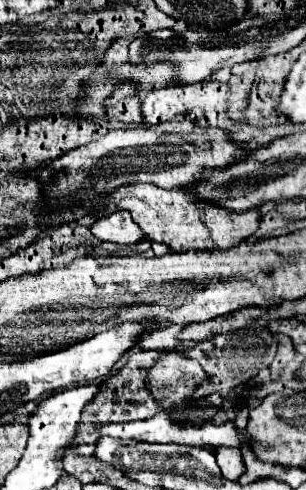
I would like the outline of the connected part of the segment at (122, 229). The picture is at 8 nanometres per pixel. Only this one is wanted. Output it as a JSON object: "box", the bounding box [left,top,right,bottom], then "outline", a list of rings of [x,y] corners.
{"box":[89,209,143,245],"outline":[[[125,209],[99,217],[89,229],[95,235],[95,239],[113,241],[119,245],[131,245],[131,243],[137,243],[139,239],[143,239],[141,229],[131,219],[131,213]]]}

